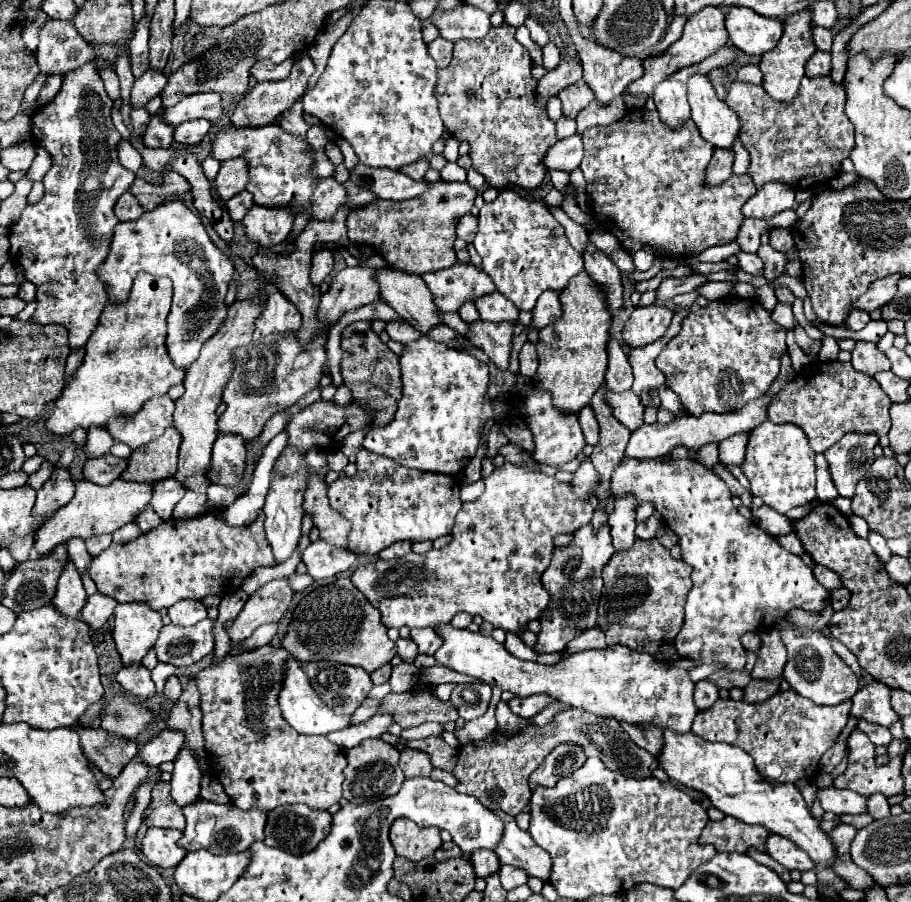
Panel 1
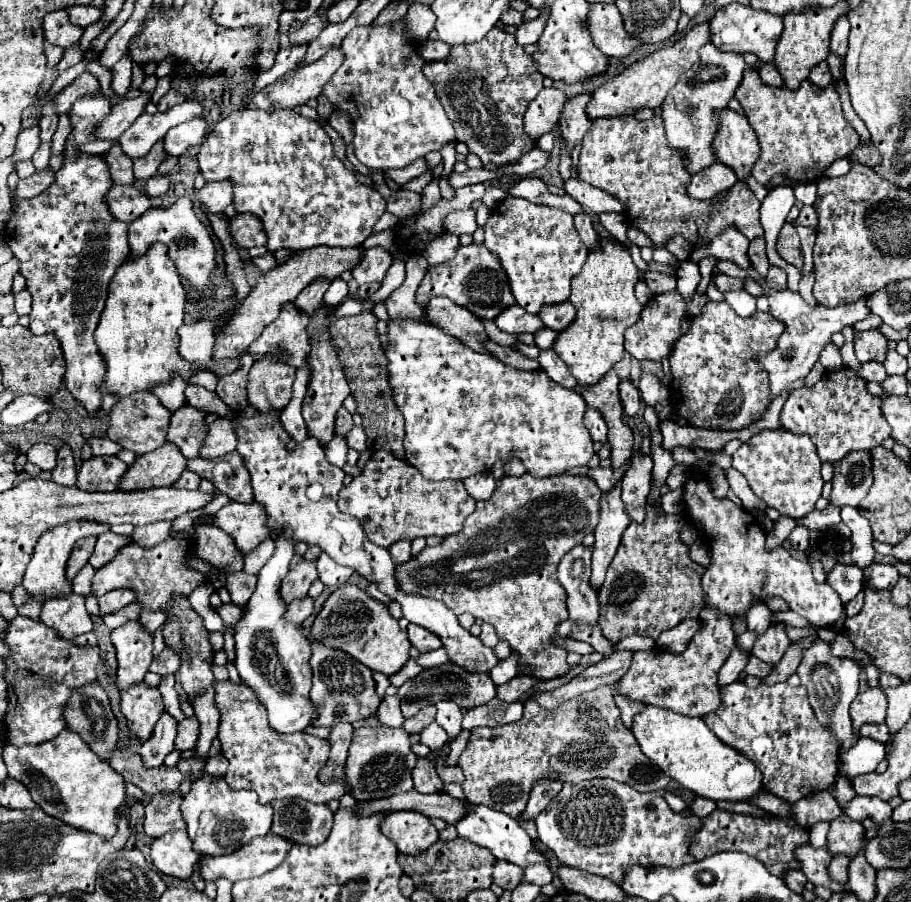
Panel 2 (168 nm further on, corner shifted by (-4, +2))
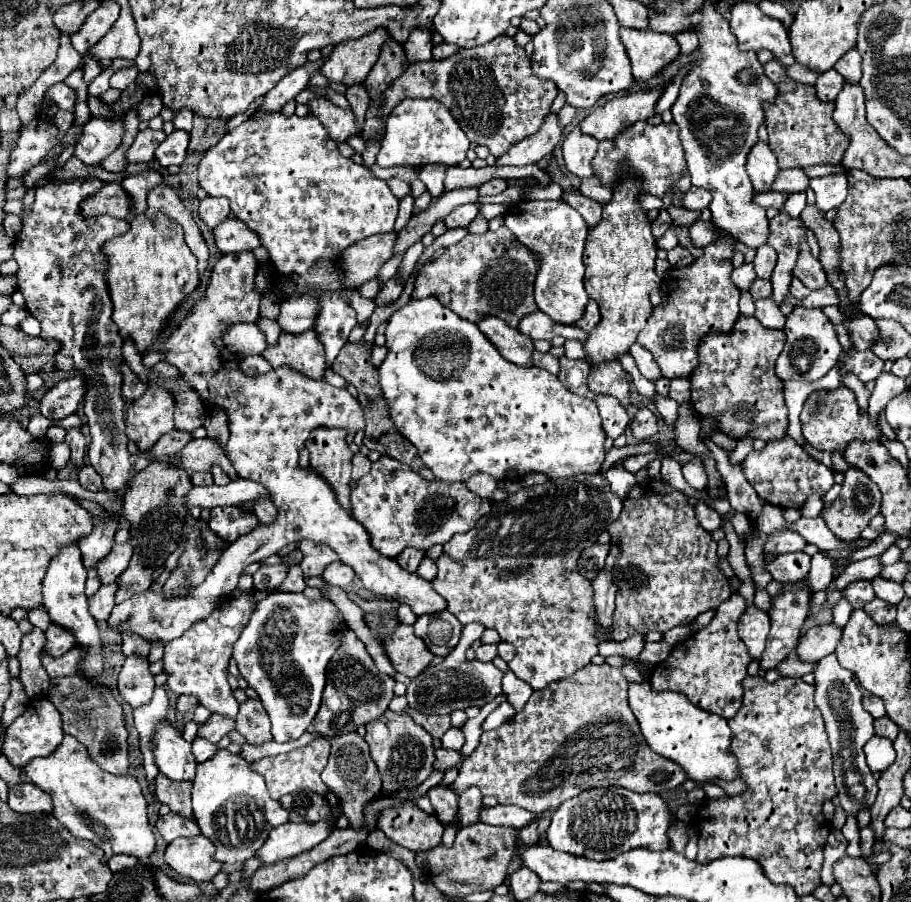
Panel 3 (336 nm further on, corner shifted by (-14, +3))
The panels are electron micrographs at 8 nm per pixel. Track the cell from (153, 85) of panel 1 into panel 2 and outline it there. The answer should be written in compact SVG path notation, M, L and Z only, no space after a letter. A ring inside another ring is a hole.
M140 90L138 98L132 100L122 100L120 104L112 106L112 112L104 118L98 130L98 138L102 140L118 140L120 134L132 126L132 122L144 112L144 106L150 102L150 94Z

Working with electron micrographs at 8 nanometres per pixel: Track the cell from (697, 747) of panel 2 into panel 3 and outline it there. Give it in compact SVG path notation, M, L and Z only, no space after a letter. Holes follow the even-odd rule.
M650 681L630 683L628 701L630 709L634 711L640 723L642 735L646 737L652 751L682 765L682 769L690 779L710 783L718 779L732 781L740 777L738 763L734 755L728 751L732 732L726 719L696 707L686 695L678 691L654 691L650 687Z

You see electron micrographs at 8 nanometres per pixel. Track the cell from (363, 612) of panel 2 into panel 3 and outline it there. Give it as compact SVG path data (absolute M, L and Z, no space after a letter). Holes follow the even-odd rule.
M398 625L392 637L382 641L394 669L402 675L408 675L410 679L422 673L426 669L434 655L430 649L414 635L414 629L410 625Z

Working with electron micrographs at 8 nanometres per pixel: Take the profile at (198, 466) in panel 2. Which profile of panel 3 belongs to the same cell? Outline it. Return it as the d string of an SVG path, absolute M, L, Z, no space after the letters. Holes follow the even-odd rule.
M256 499L256 503L254 503L254 515L258 517L258 521L262 525L268 525L270 521L274 521L276 511L278 509L274 503L270 503L270 499Z

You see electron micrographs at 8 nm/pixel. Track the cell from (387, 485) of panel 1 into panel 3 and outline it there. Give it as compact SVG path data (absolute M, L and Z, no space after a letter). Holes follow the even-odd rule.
M380 457L372 463L370 473L352 487L350 501L354 519L366 525L374 549L384 553L384 557L394 559L406 547L428 551L438 543L448 543L452 535L470 531L476 521L492 509L490 499L474 495L464 483L426 481L408 465L392 457Z

